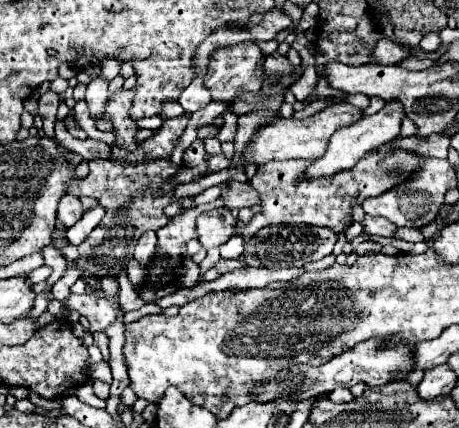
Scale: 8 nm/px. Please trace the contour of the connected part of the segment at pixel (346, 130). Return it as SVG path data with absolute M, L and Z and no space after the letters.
M389 101L379 113L375 115L365 115L363 119L359 119L355 125L349 125L349 127L343 127L339 129L333 137L331 137L331 143L327 147L327 153L319 159L313 161L313 165L307 169L307 177L327 177L327 175L333 175L337 171L343 171L343 169L351 169L365 153L373 151L375 147L387 143L387 141L393 141L397 135L399 135L399 129L401 129L401 121L405 117L405 109L403 109L403 103L401 101Z

